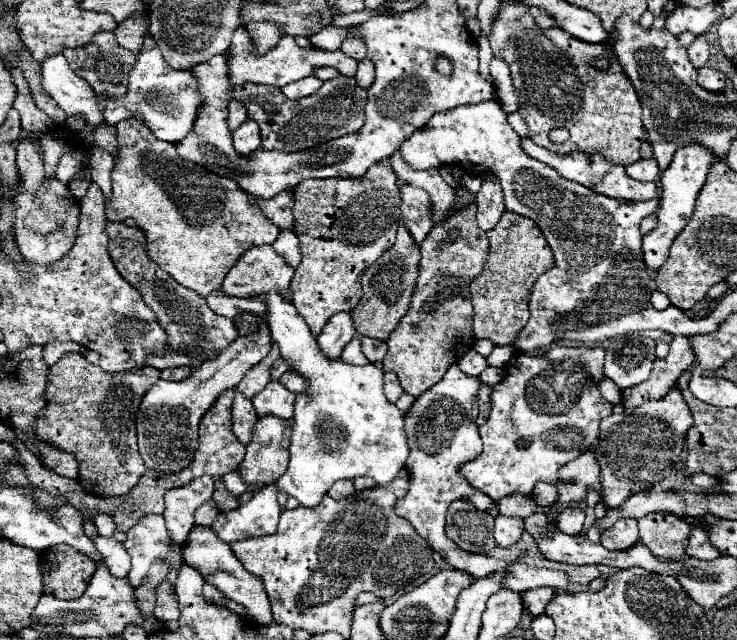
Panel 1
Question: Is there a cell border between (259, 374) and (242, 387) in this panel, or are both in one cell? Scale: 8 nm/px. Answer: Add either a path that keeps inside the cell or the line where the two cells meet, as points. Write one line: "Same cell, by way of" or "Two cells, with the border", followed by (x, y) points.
Same cell, by way of (249, 377)

